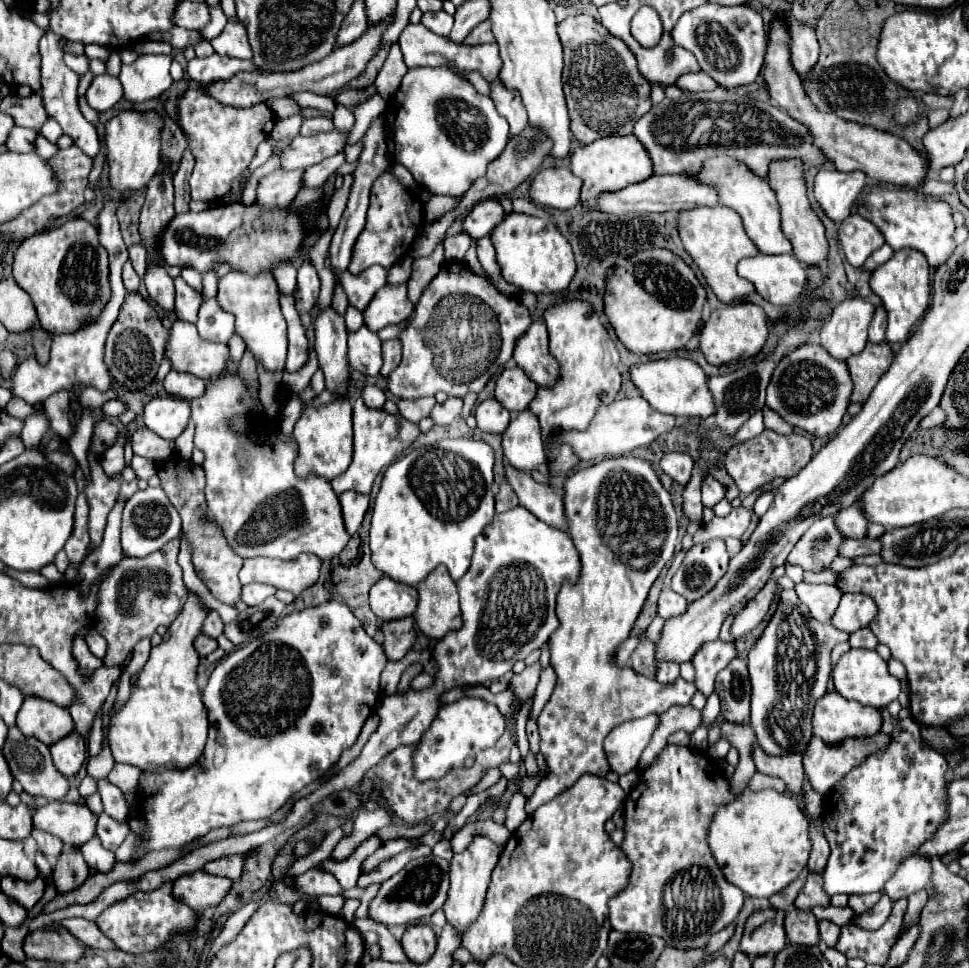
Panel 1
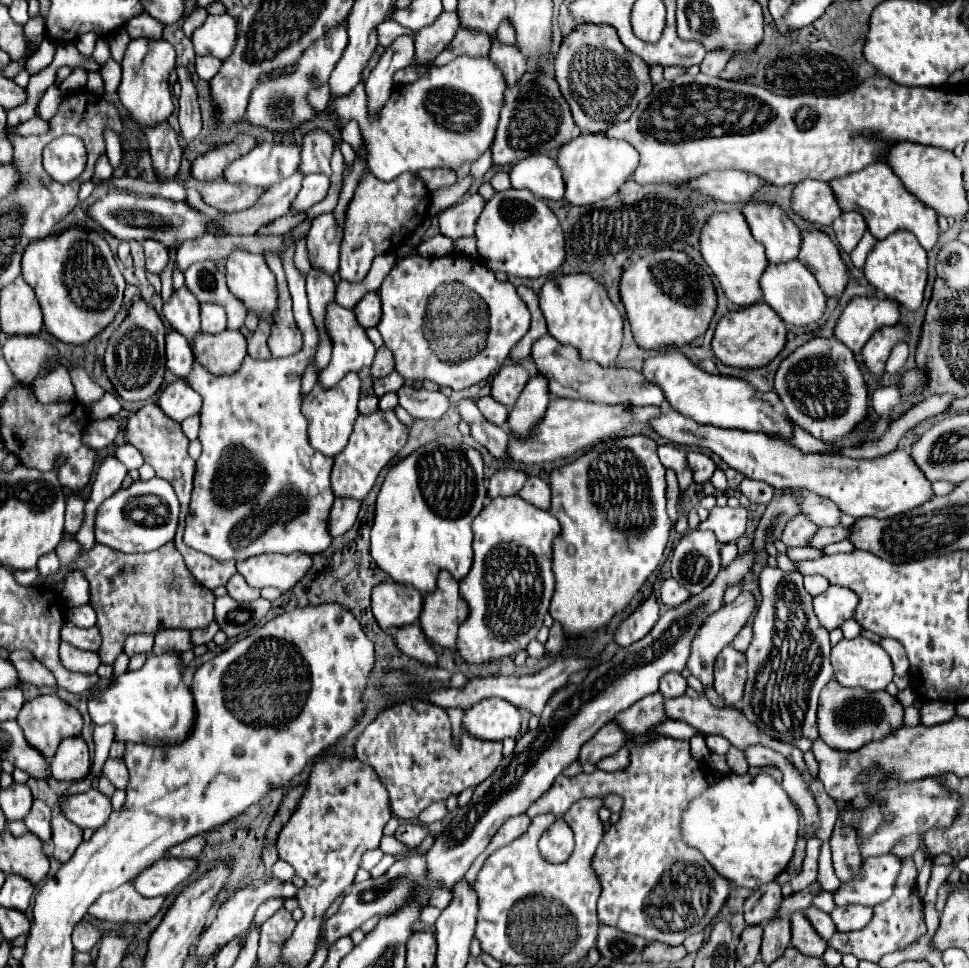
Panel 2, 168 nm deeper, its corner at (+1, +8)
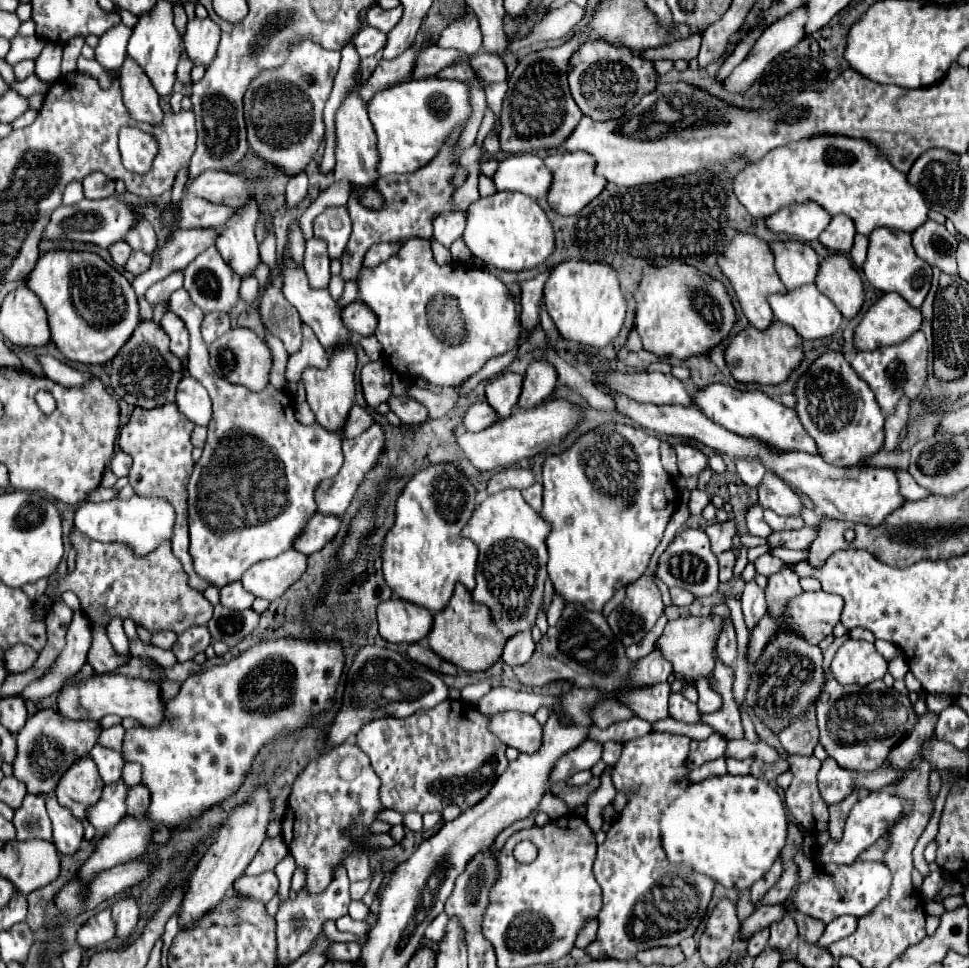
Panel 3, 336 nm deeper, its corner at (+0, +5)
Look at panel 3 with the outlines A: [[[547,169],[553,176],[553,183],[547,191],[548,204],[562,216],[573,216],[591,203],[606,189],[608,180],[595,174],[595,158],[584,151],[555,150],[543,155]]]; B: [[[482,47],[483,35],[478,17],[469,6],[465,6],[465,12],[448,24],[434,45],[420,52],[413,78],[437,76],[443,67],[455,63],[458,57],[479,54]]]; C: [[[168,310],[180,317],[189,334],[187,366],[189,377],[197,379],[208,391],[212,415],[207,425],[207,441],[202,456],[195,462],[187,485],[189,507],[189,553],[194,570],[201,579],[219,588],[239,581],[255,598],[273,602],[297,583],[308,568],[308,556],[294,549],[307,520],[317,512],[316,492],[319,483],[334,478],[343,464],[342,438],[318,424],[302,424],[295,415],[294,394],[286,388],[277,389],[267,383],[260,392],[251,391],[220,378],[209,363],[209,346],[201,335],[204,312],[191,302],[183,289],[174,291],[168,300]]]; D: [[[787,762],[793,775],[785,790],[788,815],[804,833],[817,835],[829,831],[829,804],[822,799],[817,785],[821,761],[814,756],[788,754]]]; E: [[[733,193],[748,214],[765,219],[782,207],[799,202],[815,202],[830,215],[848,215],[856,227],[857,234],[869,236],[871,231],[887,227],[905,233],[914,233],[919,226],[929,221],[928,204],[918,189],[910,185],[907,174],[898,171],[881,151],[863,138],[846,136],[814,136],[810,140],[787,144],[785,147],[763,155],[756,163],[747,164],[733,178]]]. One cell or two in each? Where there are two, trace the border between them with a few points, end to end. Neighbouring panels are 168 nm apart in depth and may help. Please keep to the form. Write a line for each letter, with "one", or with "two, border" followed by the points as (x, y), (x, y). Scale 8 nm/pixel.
A: one
B: two, border (435, 43), (440, 46), (457, 48), (465, 55)
C: two, border (293, 549), (290, 548), (276, 556), (255, 562), (238, 579)
D: one
E: one

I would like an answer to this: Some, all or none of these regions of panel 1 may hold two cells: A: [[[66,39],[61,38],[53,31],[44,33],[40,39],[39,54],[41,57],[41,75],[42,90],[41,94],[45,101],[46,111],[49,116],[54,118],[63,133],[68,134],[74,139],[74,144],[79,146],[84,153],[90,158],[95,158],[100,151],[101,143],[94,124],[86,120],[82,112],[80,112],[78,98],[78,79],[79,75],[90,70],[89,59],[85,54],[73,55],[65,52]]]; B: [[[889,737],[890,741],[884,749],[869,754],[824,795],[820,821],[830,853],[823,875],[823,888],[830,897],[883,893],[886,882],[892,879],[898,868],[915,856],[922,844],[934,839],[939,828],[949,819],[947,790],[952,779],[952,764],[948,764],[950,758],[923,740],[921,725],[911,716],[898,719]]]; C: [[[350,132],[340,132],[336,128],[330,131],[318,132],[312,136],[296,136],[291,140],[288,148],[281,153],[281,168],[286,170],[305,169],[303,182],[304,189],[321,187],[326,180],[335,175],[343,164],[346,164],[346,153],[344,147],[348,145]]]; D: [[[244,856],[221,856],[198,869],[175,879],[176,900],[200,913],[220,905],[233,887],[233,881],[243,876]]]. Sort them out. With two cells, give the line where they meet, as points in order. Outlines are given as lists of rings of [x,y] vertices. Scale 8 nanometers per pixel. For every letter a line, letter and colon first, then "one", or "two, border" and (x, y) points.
A: two, border (65, 52), (62, 56), (63, 61), (74, 72), (79, 74)
B: one
C: two, border (342, 151), (335, 152), (318, 163), (304, 168)
D: two, border (203, 869), (211, 873), (230, 877), (233, 880)

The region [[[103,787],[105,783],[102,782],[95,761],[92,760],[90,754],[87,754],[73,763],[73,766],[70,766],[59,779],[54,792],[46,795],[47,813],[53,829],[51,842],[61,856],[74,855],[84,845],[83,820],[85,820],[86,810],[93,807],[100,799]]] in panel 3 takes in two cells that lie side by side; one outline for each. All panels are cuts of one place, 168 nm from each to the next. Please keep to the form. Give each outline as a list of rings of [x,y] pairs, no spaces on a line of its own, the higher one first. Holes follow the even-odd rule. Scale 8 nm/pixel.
[[[87,754],[65,771],[53,794],[60,805],[70,809],[72,815],[85,820],[86,810],[100,799],[105,783],[99,775],[95,761]]]
[[[55,794],[46,795],[46,808],[52,829],[52,844],[61,856],[71,856],[84,845],[83,820],[77,819],[70,809],[60,805]]]

